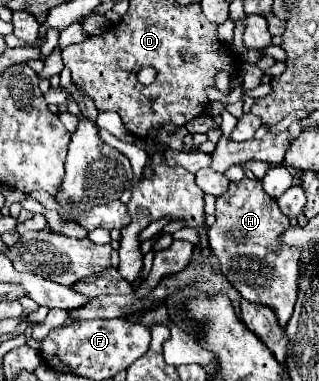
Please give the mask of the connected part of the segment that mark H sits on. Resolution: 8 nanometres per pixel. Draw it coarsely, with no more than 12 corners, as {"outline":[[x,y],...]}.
{"outline":[[258,179],[216,199],[222,275],[288,323],[300,251]]}

